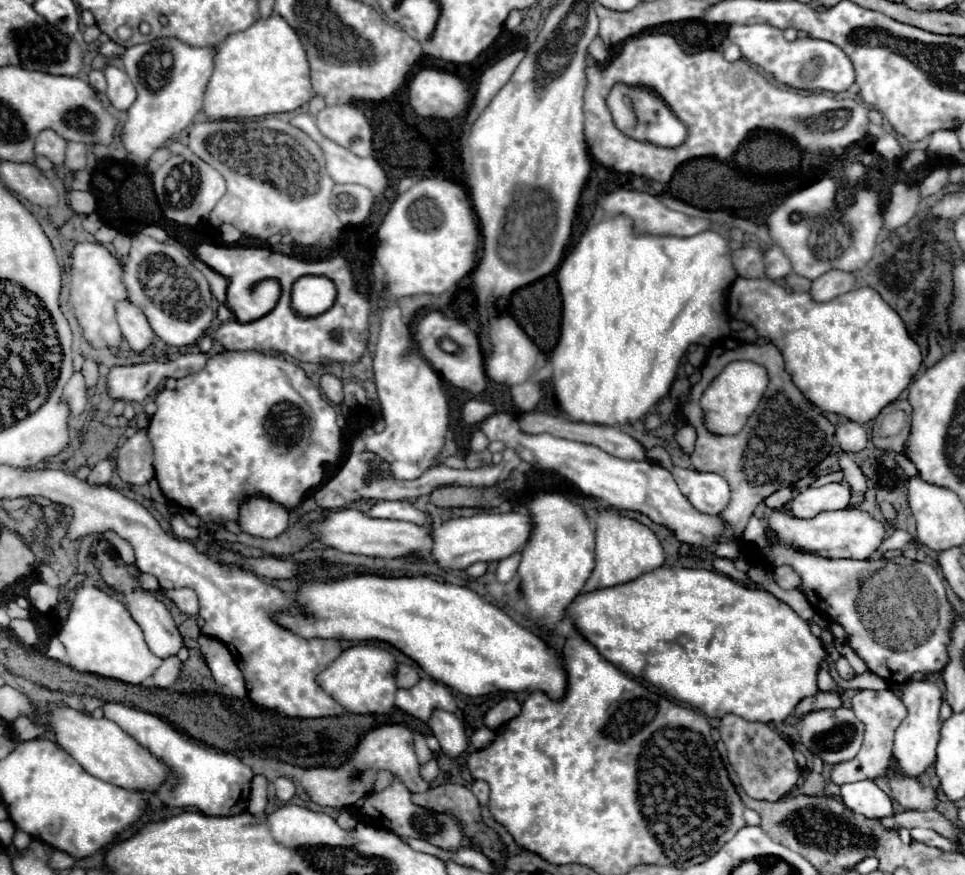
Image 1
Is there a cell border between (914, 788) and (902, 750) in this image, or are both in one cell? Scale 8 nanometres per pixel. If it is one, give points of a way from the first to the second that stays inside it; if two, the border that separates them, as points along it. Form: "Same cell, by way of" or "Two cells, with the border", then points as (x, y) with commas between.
Two cells, with the border (892, 757), (895, 757), (897, 759), (898, 767), (905, 774), (908, 774), (909, 776), (921, 777)

